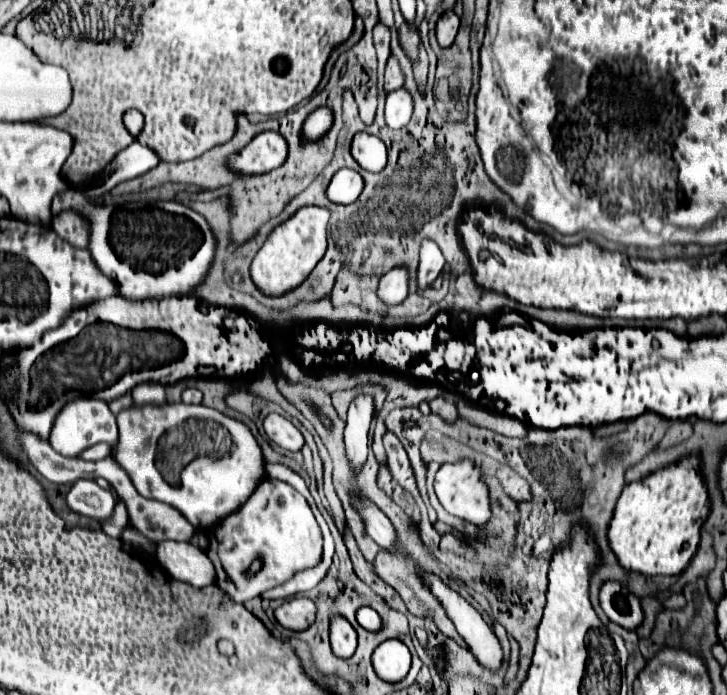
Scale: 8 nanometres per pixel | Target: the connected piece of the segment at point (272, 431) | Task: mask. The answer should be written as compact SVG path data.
M267 414L267 418L263 420L263 428L265 428L265 434L285 450L295 452L295 450L301 450L301 446L305 444L303 434L287 418L279 414Z

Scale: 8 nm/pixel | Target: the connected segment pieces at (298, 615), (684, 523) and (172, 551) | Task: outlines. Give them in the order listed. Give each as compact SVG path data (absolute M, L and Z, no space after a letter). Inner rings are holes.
M291 598L291 602L285 602L283 606L279 606L275 610L275 618L279 620L279 624L287 630L293 632L301 632L305 628L309 628L315 622L315 604L309 598Z
M695 456L687 460L683 458L679 464L667 466L639 482L625 486L625 490L617 500L613 518L609 522L607 530L609 548L615 552L619 564L625 570L635 570L645 576L677 576L685 570L685 566L689 564L689 560L697 550L699 528L705 522L707 514L709 514L709 496L699 476L699 460Z
M165 541L157 544L156 555L175 580L203 588L215 584L215 570L204 551L189 542ZM167 554L167 556L163 556Z

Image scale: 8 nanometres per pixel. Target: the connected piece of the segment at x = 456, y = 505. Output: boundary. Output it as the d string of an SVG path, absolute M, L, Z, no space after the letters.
M461 460L457 464L443 464L435 474L435 494L449 514L455 514L475 526L481 526L491 518L487 486L481 480L479 468L475 468L471 460Z

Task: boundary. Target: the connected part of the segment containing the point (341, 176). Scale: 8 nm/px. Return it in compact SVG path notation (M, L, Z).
M339 170L333 174L325 196L333 204L351 204L359 198L363 190L363 178L355 170Z

